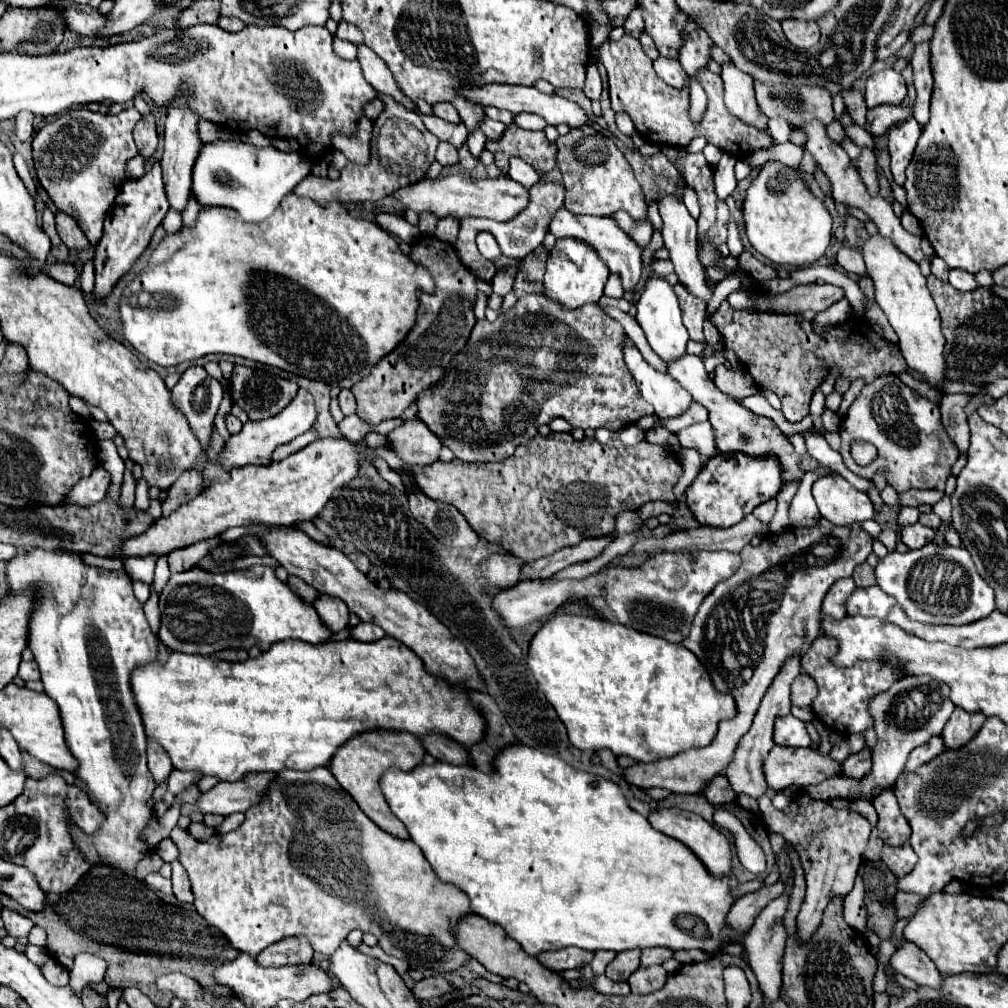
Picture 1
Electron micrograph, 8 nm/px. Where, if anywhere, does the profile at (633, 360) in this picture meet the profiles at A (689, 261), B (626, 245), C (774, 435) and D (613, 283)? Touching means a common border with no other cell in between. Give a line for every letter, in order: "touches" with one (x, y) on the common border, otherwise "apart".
A: apart
B: apart
C: touches (680, 384)
D: apart

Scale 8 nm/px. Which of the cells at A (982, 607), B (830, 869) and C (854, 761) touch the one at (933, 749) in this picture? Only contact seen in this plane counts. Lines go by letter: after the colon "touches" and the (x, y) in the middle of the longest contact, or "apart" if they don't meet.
A: apart
B: apart
C: apart

